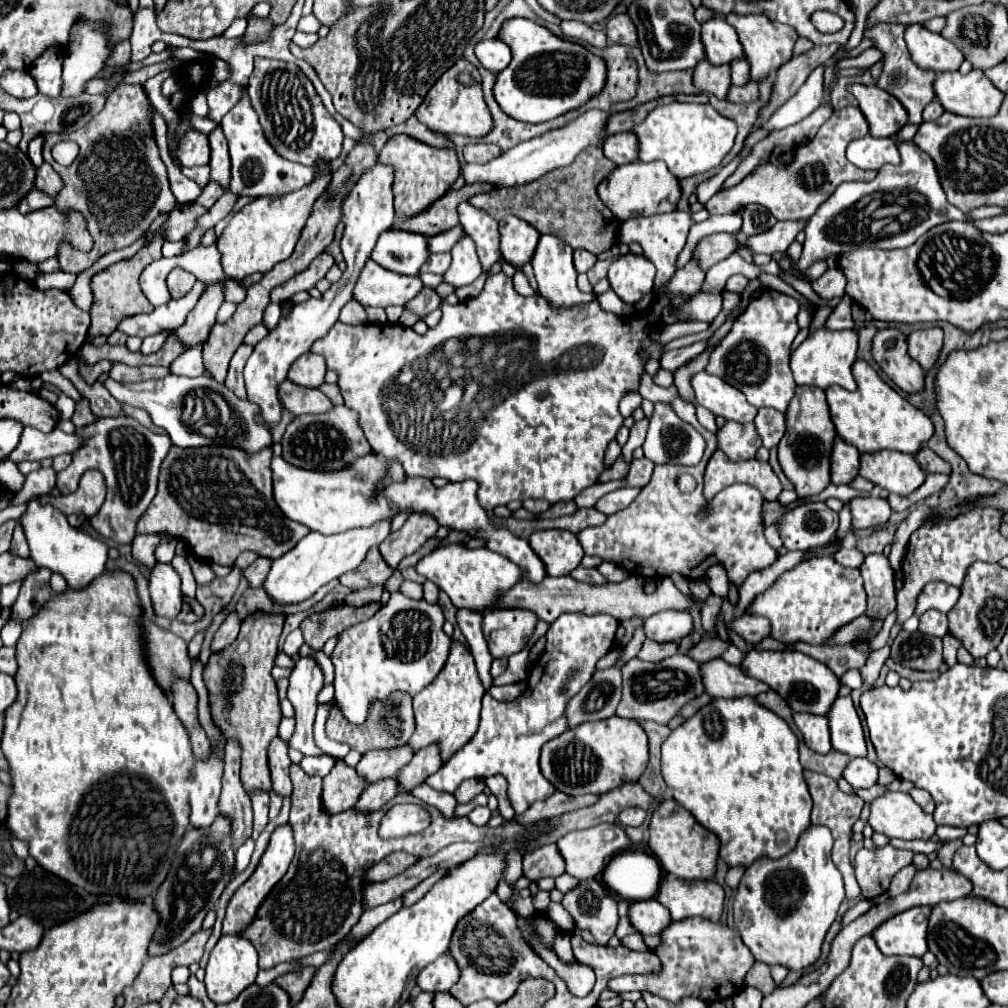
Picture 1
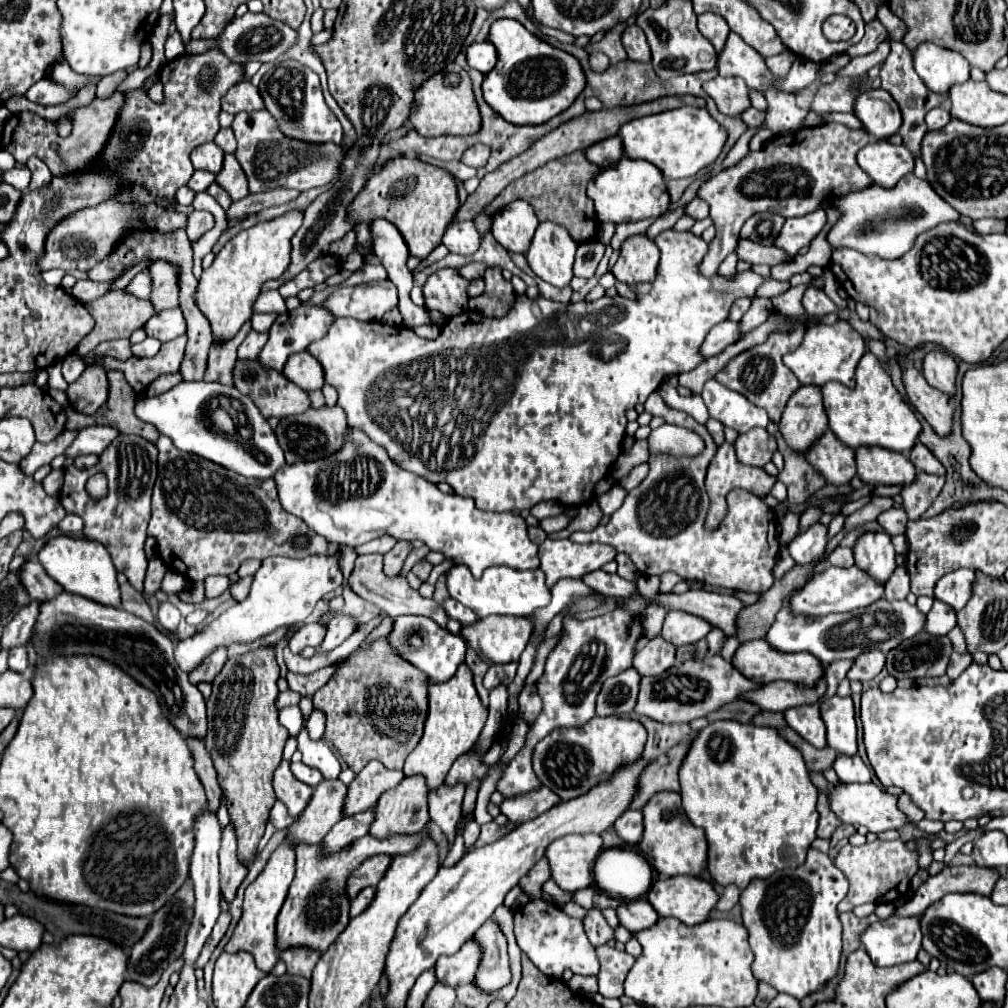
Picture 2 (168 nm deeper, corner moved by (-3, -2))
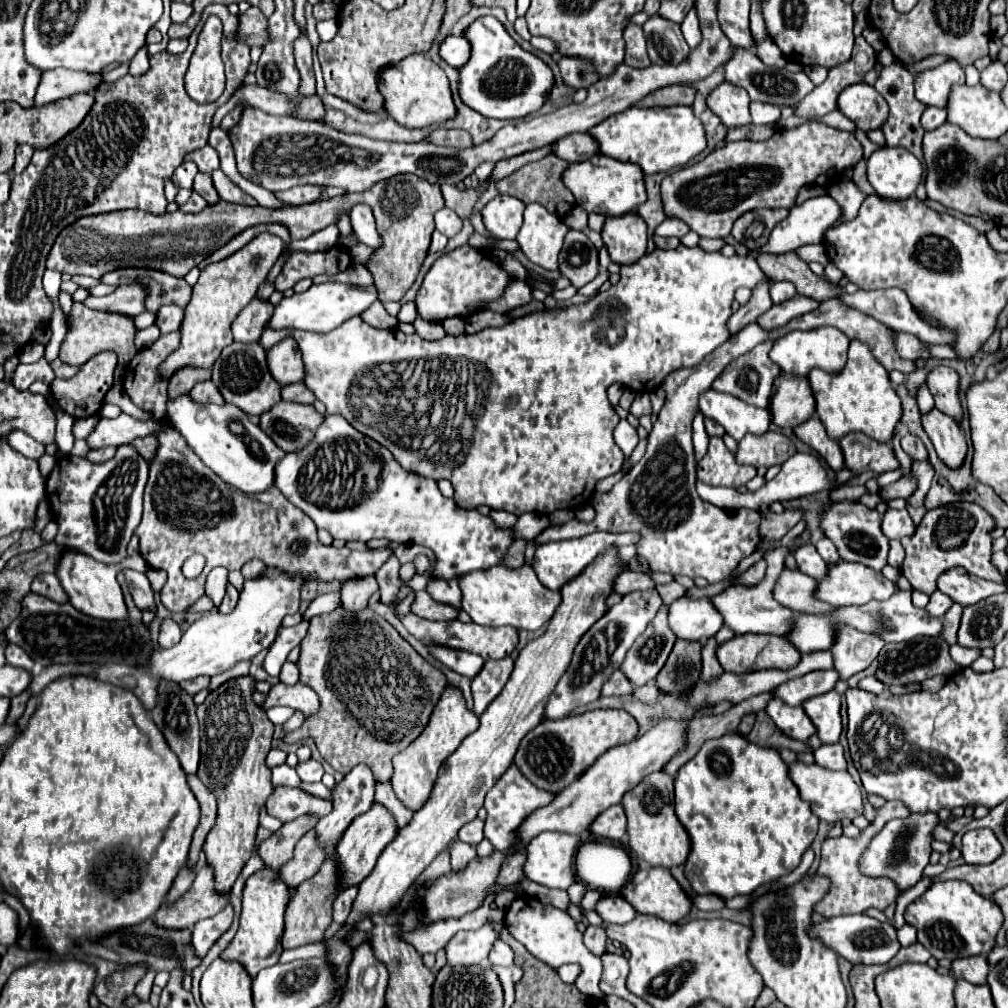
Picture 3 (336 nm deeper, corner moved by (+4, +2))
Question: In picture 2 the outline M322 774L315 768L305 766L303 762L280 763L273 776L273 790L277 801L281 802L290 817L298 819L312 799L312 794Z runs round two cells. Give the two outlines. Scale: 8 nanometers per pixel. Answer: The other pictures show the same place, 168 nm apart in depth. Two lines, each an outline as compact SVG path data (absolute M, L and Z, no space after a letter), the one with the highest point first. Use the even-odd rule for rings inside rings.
M286 760L280 763L273 776L273 790L277 801L281 802L290 817L298 819L309 805L314 792L311 786L307 786L298 779L294 779L290 763Z
M303 762L290 763L290 770L294 779L298 779L307 786L311 786L313 790L323 779L320 772L317 772L315 768L305 766Z

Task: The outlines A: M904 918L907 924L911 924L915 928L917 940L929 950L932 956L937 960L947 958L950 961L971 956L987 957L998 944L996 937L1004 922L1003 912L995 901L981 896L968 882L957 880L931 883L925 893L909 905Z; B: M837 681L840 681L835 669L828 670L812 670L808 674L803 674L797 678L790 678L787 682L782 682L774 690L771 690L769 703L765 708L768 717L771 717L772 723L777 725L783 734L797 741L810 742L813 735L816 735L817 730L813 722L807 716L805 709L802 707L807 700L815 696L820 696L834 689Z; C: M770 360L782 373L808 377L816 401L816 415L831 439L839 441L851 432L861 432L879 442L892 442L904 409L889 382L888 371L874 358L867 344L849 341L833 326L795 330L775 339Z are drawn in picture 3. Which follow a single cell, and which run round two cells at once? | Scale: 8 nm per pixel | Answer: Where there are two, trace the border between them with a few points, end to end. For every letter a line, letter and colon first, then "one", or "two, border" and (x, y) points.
A: one
B: two, border (772, 699), (777, 697), (790, 705), (801, 706)
C: two, border (850, 341), (846, 362), (837, 373), (829, 373), (815, 367), (808, 376)

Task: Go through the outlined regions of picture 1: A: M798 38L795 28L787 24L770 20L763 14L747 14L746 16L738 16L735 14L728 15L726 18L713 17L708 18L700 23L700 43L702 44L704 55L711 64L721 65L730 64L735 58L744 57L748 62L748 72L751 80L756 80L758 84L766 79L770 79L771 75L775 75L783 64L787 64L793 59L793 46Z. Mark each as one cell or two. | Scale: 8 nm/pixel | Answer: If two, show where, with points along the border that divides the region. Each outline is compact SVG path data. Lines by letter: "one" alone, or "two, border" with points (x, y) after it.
A: two, border (726, 18), (725, 20), (735, 30), (744, 56)

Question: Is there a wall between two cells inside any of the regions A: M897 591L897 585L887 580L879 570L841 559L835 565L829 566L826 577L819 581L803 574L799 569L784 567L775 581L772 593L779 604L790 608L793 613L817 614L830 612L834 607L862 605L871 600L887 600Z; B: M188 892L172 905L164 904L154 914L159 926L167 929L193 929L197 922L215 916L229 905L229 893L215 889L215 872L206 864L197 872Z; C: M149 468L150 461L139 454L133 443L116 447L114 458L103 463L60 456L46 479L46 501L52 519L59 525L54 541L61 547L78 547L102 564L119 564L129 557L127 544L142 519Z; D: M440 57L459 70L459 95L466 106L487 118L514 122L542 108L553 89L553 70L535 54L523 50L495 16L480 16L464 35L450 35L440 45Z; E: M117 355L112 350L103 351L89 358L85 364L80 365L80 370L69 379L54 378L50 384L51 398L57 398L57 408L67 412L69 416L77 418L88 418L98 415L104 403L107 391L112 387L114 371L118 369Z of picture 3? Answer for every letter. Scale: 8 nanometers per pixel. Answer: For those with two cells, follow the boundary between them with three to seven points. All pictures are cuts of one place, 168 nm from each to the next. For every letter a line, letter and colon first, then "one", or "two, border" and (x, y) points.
A: two, border (817, 580), (813, 595), (821, 601), (834, 606)
B: one
C: one
D: two, border (464, 34), (471, 48), (470, 56), (458, 69)
E: one

